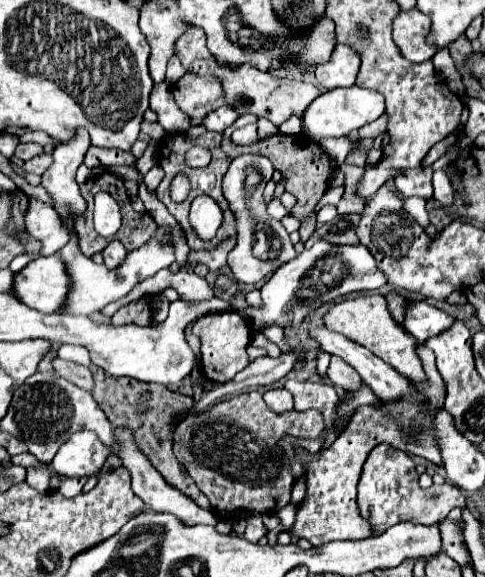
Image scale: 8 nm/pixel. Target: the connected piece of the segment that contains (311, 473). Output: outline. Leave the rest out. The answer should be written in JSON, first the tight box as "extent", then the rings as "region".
{"extent":[290,401,442,547],"region":[[[380,401],[376,405],[358,407],[348,429],[330,445],[330,449],[312,457],[304,449],[296,449],[296,455],[306,465],[308,491],[298,507],[296,523],[290,533],[308,539],[314,547],[340,539],[370,537],[370,525],[364,521],[356,505],[356,485],[366,457],[380,443],[388,443],[408,455],[418,455],[434,465],[442,465],[438,445],[434,445],[434,425],[430,425],[430,419],[426,419],[414,401]]]}

